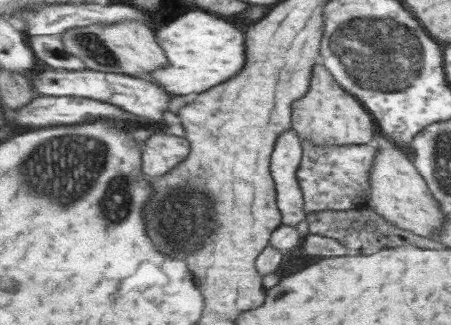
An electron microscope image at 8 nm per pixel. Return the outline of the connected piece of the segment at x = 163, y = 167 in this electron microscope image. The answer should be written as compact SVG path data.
M159 131L143 143L143 165L149 175L167 174L191 153L191 142L185 137Z

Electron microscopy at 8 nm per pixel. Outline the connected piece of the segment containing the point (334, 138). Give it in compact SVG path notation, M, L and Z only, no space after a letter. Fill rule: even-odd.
M319 62L313 68L312 84L308 93L294 105L292 129L303 142L309 140L317 146L336 148L345 145L369 144L371 115L361 108L357 100L337 82L329 68Z

